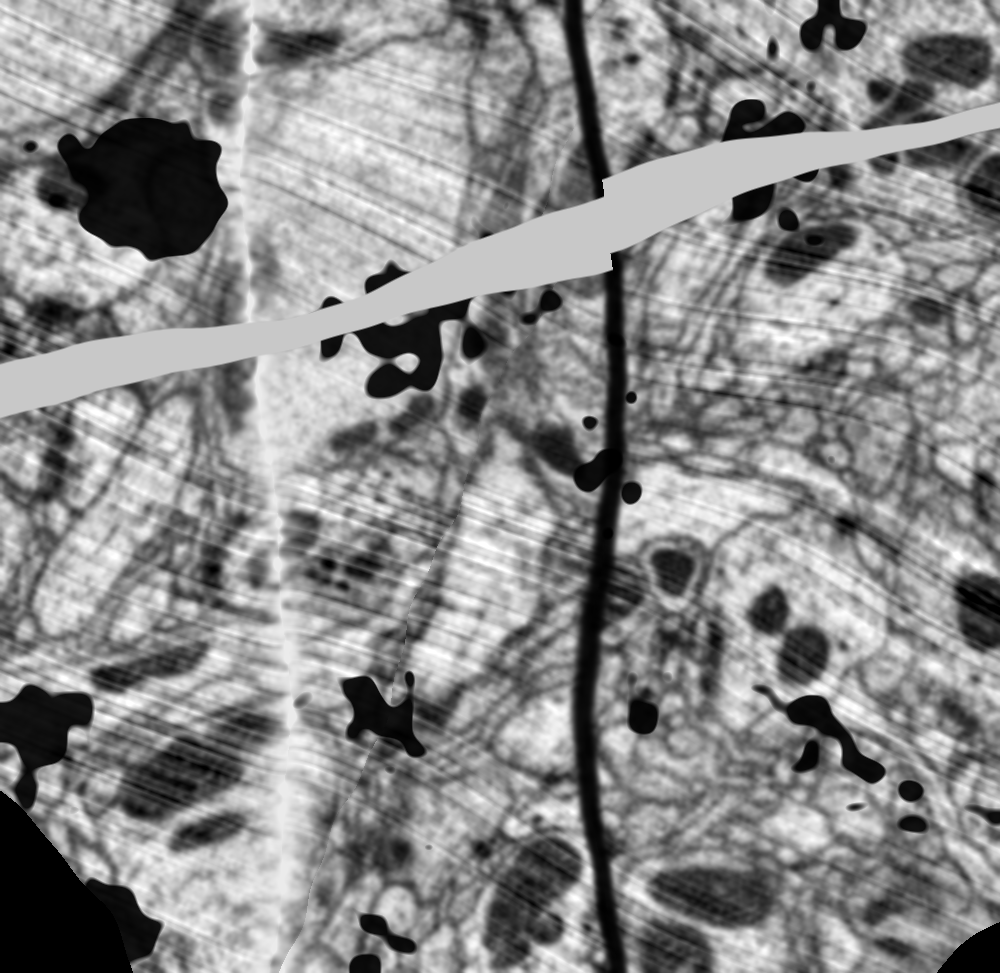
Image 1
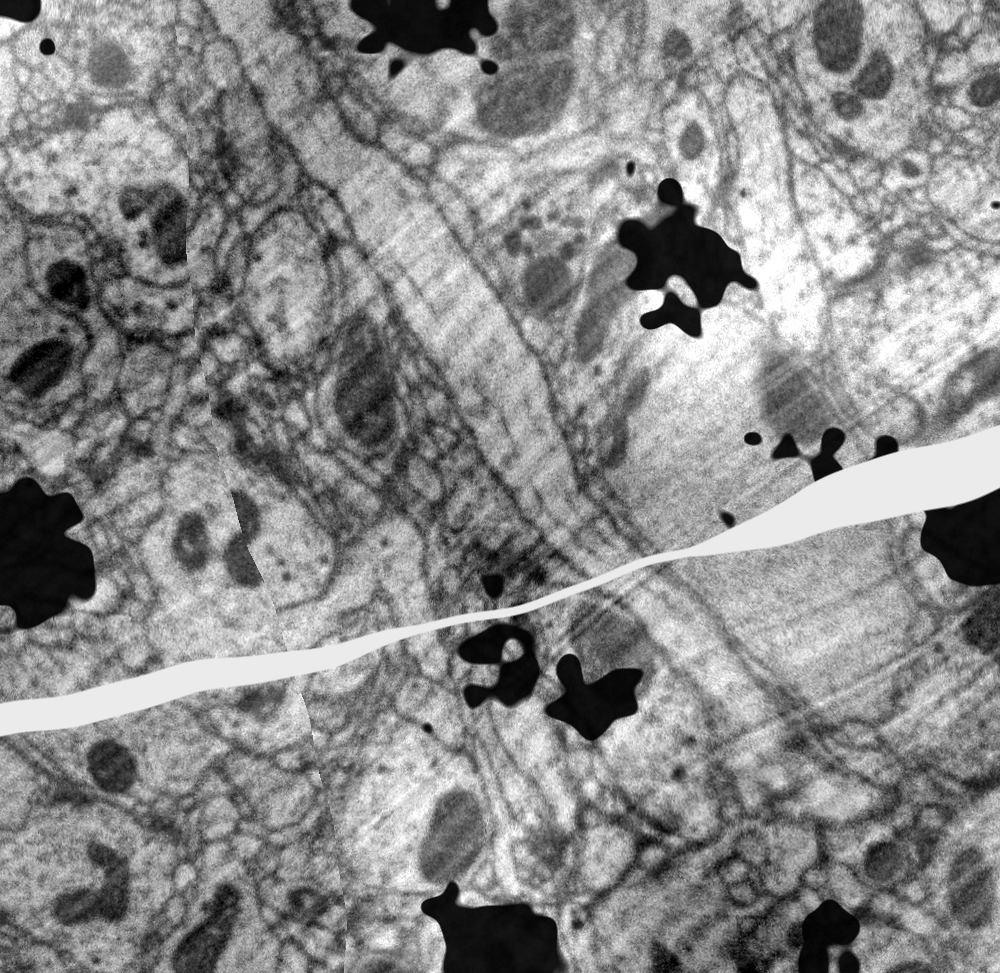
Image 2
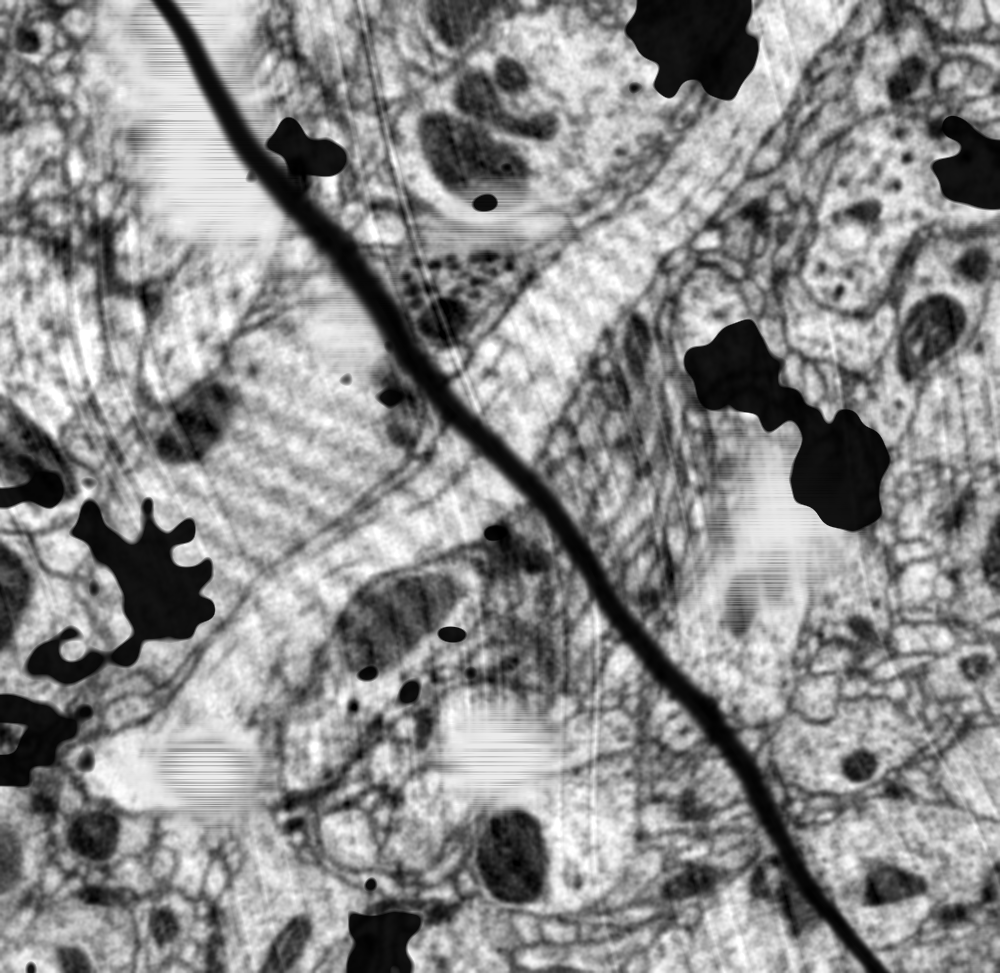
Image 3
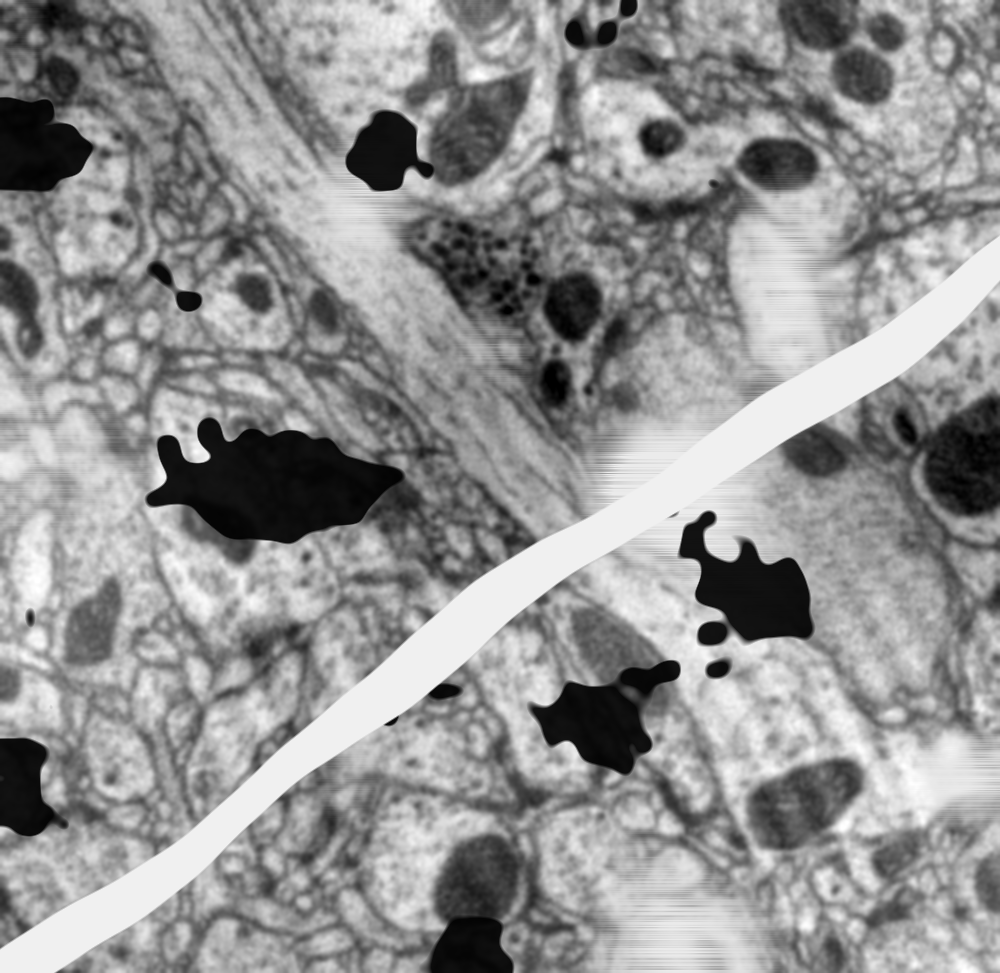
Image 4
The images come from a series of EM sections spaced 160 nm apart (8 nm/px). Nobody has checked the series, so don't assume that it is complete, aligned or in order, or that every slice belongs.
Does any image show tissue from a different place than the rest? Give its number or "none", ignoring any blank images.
none

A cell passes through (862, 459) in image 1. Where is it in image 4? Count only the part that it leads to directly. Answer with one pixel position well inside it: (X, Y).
(305, 830)

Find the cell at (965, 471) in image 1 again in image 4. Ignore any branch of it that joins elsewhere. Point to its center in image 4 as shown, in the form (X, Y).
(232, 729)

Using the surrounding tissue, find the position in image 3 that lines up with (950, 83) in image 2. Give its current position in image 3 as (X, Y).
(71, 32)

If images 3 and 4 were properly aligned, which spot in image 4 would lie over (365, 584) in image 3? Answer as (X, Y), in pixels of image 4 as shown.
(668, 650)

